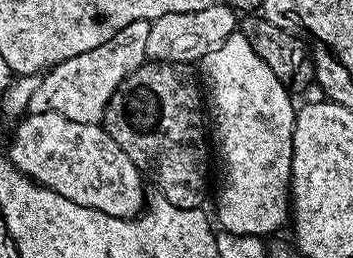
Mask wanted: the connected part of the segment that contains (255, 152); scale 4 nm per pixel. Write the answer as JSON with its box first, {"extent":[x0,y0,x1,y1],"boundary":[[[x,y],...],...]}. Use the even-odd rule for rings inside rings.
{"extent":[199,31,297,238],"boundary":[[[240,31],[230,35],[226,41],[219,43],[219,47],[201,58],[199,73],[207,86],[208,100],[209,97],[213,100],[211,137],[215,142],[216,156],[217,153],[221,156],[221,173],[225,176],[221,181],[221,190],[217,193],[216,224],[227,233],[268,238],[268,233],[279,232],[291,221],[293,124],[297,118],[294,98],[279,83],[263,59],[255,55],[251,44]]]}

